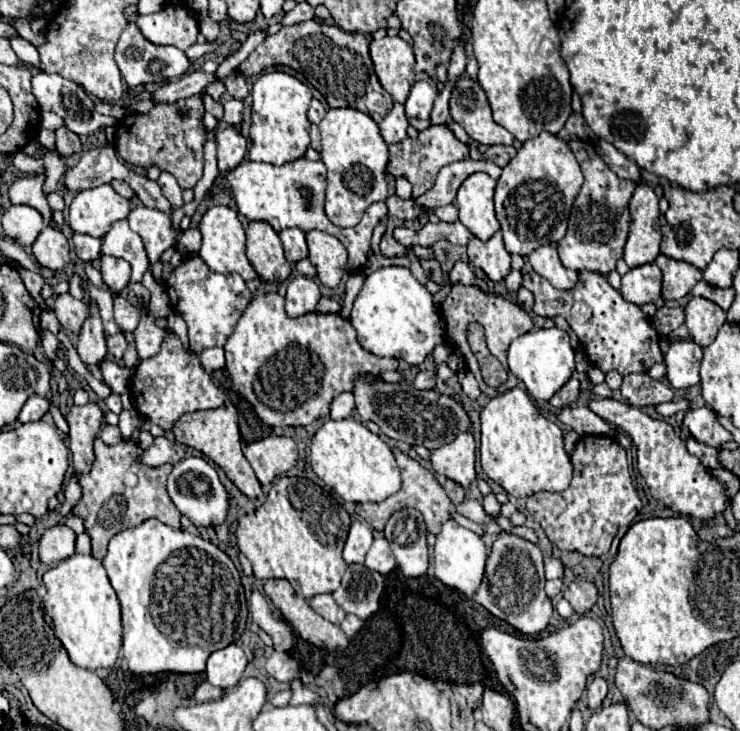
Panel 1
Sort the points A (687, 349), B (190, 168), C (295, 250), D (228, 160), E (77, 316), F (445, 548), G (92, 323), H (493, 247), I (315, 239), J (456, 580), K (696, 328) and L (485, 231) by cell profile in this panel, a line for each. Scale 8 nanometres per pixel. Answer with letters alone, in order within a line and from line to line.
A
B
C
D
E
F J
G
H
I
K
L

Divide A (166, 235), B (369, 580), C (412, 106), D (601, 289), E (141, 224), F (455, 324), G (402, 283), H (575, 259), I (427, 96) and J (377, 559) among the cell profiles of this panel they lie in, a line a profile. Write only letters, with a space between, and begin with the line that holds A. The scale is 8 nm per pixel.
A E
B
C I
D
F
G
H
J

